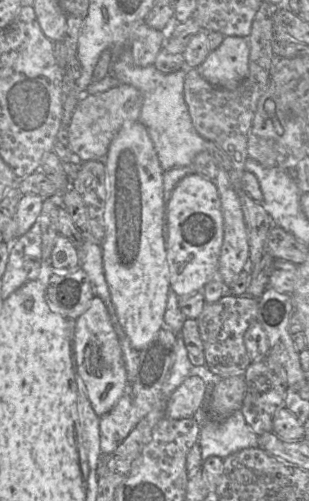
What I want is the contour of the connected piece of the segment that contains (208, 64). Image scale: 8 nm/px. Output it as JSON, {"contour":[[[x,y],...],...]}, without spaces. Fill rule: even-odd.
{"contour":[[[226,36],[197,69],[212,85],[235,89],[249,72],[248,38]]]}

